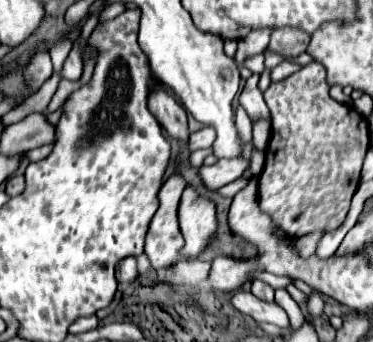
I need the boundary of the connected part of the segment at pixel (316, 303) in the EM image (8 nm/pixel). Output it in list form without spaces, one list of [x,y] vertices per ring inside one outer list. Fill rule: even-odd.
[[[314,288],[314,294],[310,294],[310,302],[308,302],[308,314],[312,318],[318,318],[322,314],[322,308],[326,306],[324,298],[322,298],[322,292]]]

